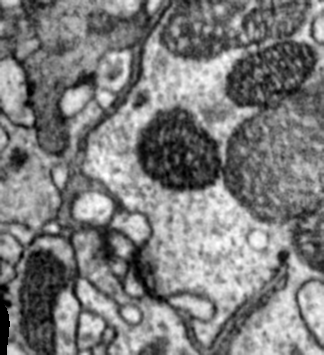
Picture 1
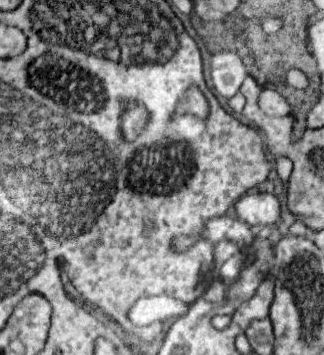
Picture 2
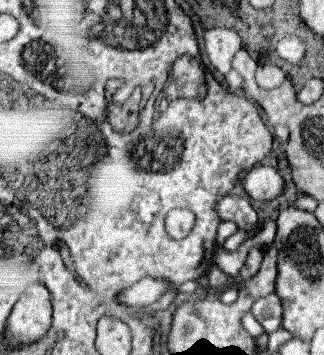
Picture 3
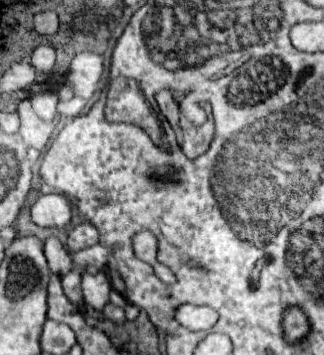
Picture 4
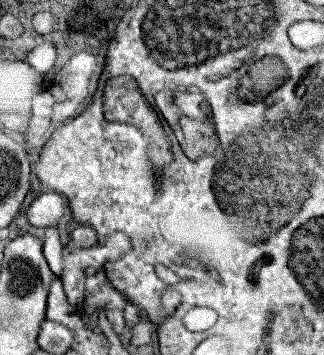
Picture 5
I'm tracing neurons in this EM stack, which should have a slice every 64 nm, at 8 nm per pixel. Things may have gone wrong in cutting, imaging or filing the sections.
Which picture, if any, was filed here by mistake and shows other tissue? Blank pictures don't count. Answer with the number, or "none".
none

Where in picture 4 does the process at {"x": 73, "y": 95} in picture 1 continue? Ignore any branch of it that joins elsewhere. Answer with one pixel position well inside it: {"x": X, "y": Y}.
{"x": 44, "y": 104}

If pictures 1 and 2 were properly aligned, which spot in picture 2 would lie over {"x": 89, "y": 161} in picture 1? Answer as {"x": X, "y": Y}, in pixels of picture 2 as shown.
{"x": 251, "y": 163}

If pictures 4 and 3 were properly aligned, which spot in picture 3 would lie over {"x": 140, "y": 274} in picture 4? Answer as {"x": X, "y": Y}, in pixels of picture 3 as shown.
{"x": 184, "y": 252}

